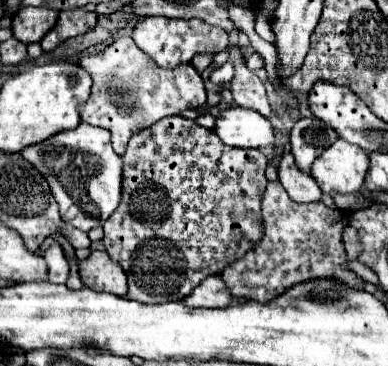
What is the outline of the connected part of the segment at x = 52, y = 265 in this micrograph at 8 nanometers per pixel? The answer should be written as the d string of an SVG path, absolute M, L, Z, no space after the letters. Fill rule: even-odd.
M53 243L45 255L43 255L45 263L47 263L47 277L51 283L65 283L67 275L69 275L69 263L65 259L65 253L61 249L59 243Z

